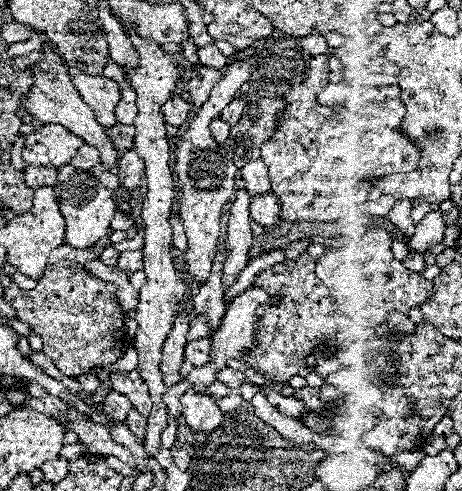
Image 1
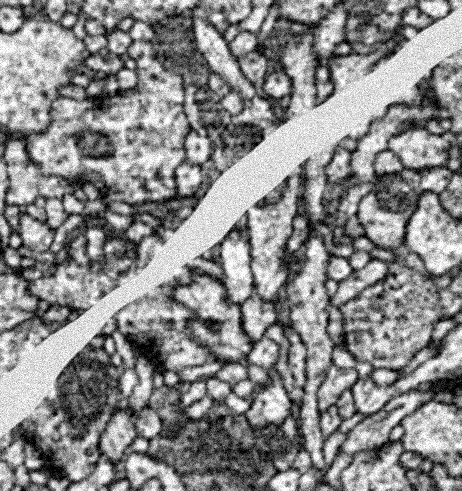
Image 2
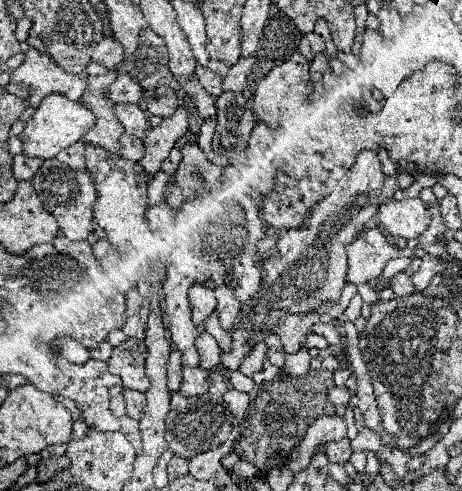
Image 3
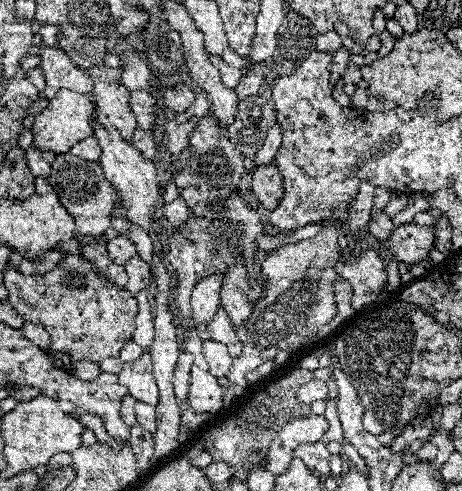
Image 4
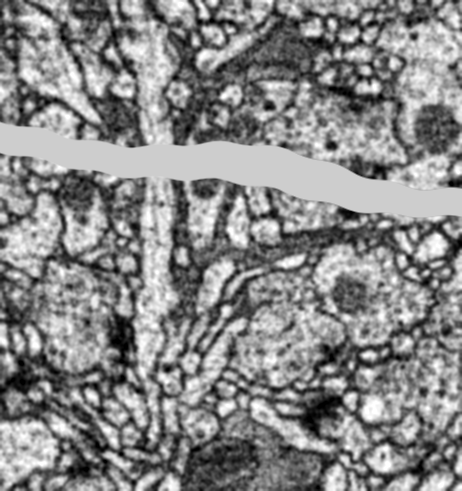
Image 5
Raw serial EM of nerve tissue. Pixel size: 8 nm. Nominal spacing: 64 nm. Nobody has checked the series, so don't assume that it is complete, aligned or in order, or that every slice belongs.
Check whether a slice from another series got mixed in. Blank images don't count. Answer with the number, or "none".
none

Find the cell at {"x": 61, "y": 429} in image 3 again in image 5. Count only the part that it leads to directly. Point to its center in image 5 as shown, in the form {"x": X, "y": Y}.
{"x": 13, "y": 450}

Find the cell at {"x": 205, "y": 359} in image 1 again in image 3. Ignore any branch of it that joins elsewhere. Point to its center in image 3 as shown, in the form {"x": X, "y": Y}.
{"x": 210, "y": 353}

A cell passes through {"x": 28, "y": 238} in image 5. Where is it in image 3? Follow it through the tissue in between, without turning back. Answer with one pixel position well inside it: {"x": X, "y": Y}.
{"x": 19, "y": 224}

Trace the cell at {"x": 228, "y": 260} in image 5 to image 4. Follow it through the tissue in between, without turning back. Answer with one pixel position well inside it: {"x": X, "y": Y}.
{"x": 222, "y": 330}

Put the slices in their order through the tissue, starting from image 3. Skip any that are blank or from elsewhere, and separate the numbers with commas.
3, 4, 2, 1, 5

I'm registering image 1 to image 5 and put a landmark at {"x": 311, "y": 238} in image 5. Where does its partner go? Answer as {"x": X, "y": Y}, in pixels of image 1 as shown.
{"x": 314, "y": 228}

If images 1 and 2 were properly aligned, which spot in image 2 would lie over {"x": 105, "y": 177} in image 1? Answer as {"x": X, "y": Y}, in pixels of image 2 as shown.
{"x": 367, "y": 184}

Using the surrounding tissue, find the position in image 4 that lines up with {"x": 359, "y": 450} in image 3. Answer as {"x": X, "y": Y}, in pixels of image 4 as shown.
{"x": 336, "y": 448}

